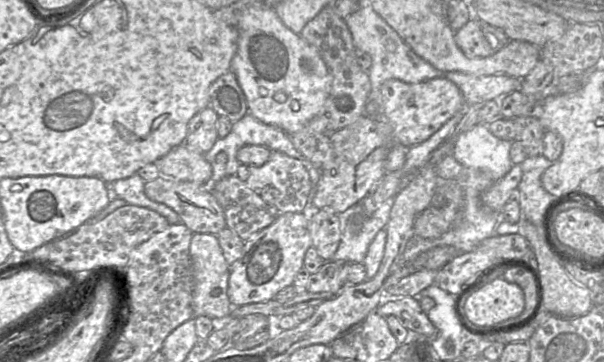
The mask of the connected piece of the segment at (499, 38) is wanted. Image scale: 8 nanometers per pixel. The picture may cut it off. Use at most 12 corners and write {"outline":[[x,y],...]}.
{"outline":[[476,17],[455,31],[469,58],[491,56],[510,41]]}

